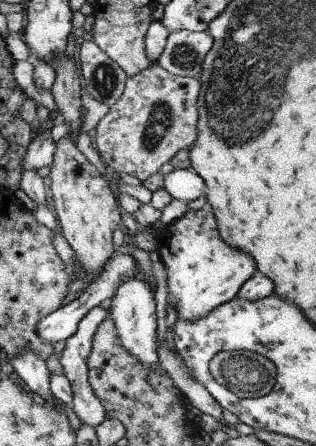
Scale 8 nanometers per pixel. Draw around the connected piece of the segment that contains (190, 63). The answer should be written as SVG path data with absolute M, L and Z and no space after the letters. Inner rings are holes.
M186 29L171 32L156 64L173 75L198 77L204 57L212 48L214 39L207 31Z

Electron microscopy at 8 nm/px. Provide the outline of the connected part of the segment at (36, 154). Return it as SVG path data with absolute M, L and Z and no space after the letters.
M50 105L49 117L45 120L45 123L42 123L39 127L33 125L35 131L23 158L23 170L37 171L42 166L50 166L52 164L55 143L50 135L51 128L54 124L61 121L60 111L58 108L55 111L53 109Z

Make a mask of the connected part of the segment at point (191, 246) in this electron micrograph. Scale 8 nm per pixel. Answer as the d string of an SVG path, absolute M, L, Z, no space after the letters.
M209 207L200 210L188 209L188 212L167 224L158 232L156 249L167 272L168 302L178 312L179 319L193 321L205 317L218 305L232 300L239 293L246 280L256 274L257 264L251 254L227 245L220 236L216 217Z

